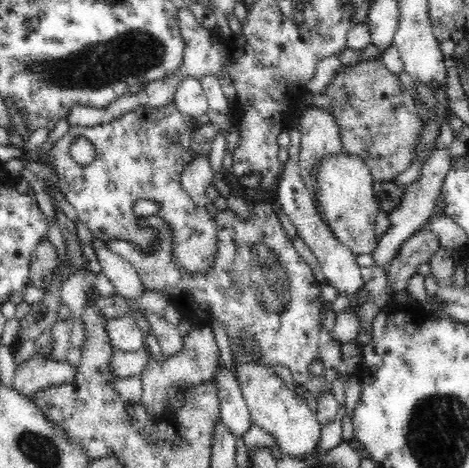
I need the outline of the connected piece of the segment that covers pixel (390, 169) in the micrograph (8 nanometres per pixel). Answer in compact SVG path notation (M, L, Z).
M380 56L362 60L345 69L340 67L323 94L331 100L332 114L340 129L343 150L362 157L376 182L392 181L400 171L406 170L414 162L415 144L422 126L418 107L413 95L403 88L399 76L386 68Z

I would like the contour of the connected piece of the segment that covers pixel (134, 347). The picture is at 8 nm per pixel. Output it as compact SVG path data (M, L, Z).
M130 315L108 319L106 331L110 337L112 348L124 352L136 352L144 348L144 335L138 327L136 320Z

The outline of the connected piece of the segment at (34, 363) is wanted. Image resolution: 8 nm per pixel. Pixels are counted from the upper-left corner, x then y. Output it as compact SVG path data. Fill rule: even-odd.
M37 354L16 366L12 387L28 398L48 387L72 382L77 369L67 360L52 360Z

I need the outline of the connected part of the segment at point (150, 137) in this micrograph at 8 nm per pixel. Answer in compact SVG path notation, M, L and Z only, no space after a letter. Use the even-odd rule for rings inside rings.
M172 101L170 104L166 104L166 106L162 106L162 108L148 108L144 106L141 111L130 111L124 113L119 119L112 120L107 122L106 124L100 124L96 126L90 127L82 127L82 126L71 126L64 134L64 136L58 139L53 146L45 151L45 160L44 162L56 172L56 176L58 176L57 185L60 188L60 192L64 194L64 198L66 198L67 202L69 202L76 210L77 217L90 229L93 237L99 238L100 240L134 240L132 238L132 222L136 222L136 215L134 215L134 205L140 199L152 200L156 201L158 205L160 205L160 210L158 210L158 216L163 218L163 220L170 226L173 232L173 255L176 258L179 266L184 268L188 273L205 273L213 264L214 259L217 256L217 236L218 231L216 231L216 224L214 223L214 219L212 215L209 213L206 207L198 207L197 204L190 198L190 195L186 193L182 188L181 174L185 169L185 162L182 161L182 153L191 146L191 138L193 136L193 132L199 127L197 125L196 118L191 118L191 116L186 116L182 114L178 107L175 105L175 102ZM86 137L93 145L95 150L94 160L86 166L82 166L72 157L70 156L70 144L76 140L76 138L84 138Z

